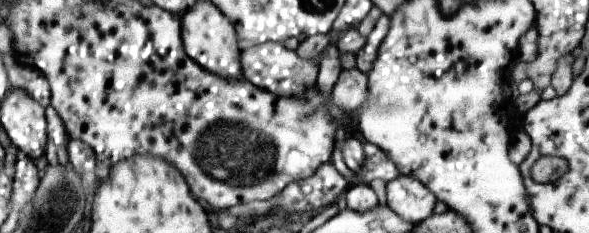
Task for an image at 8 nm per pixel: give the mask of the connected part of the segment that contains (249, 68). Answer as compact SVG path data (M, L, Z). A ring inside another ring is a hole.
M266 41L259 45L239 48L239 61L241 64L242 78L250 81L254 86L270 91L276 95L284 95L278 88L282 80L292 80L292 92L287 95L300 93L302 89L309 89L314 86L318 68L317 60L305 60L299 58L294 51L288 50L274 41Z

